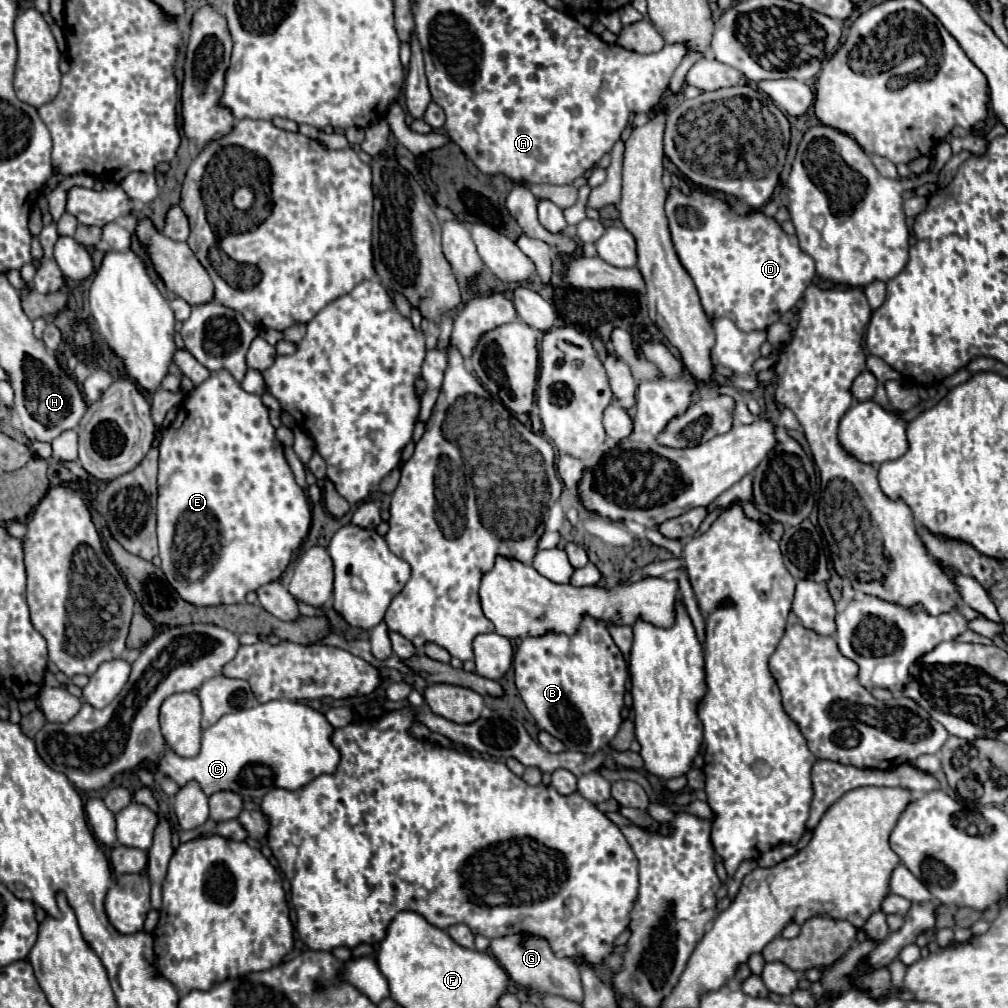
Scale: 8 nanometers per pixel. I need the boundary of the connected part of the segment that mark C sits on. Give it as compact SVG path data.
M276 699L276 701L268 701L268 703L262 703L252 709L242 709L242 711L220 717L218 723L204 729L202 749L192 759L184 759L180 755L176 755L166 745L164 755L152 767L154 767L154 771L172 779L178 787L184 787L190 781L198 781L200 789L204 791L206 797L210 797L218 791L232 791L244 799L260 799L260 797L264 797L264 793L268 793L274 787L294 791L294 789L308 785L312 779L316 779L322 773L334 773L334 769L340 761L340 753L336 753L336 749L330 743L332 729L334 727L326 721L326 717L320 711L310 709L308 705L302 705L296 701Z

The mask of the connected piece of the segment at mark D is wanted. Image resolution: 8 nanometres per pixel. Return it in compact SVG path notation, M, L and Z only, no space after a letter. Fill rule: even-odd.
M670 189L666 199L666 217L678 259L690 273L706 315L728 317L740 331L766 329L768 325L772 325L776 317L780 319L782 313L790 311L796 305L796 301L802 297L804 289L816 275L814 259L800 249L798 237L786 235L780 225L774 219L766 217L762 211L752 211L742 217L736 215L724 201L706 191L696 189L690 195L684 195L678 189Z

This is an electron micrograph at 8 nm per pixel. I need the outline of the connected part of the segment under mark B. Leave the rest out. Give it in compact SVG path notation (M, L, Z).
M590 615L582 617L582 623L574 635L564 633L544 633L540 637L524 637L516 647L514 655L514 673L516 687L524 699L530 715L536 719L536 725L556 739L564 741L568 751L596 753L596 749L606 749L610 739L618 733L622 725L622 707L626 693L626 659L612 641L608 625L602 619Z

